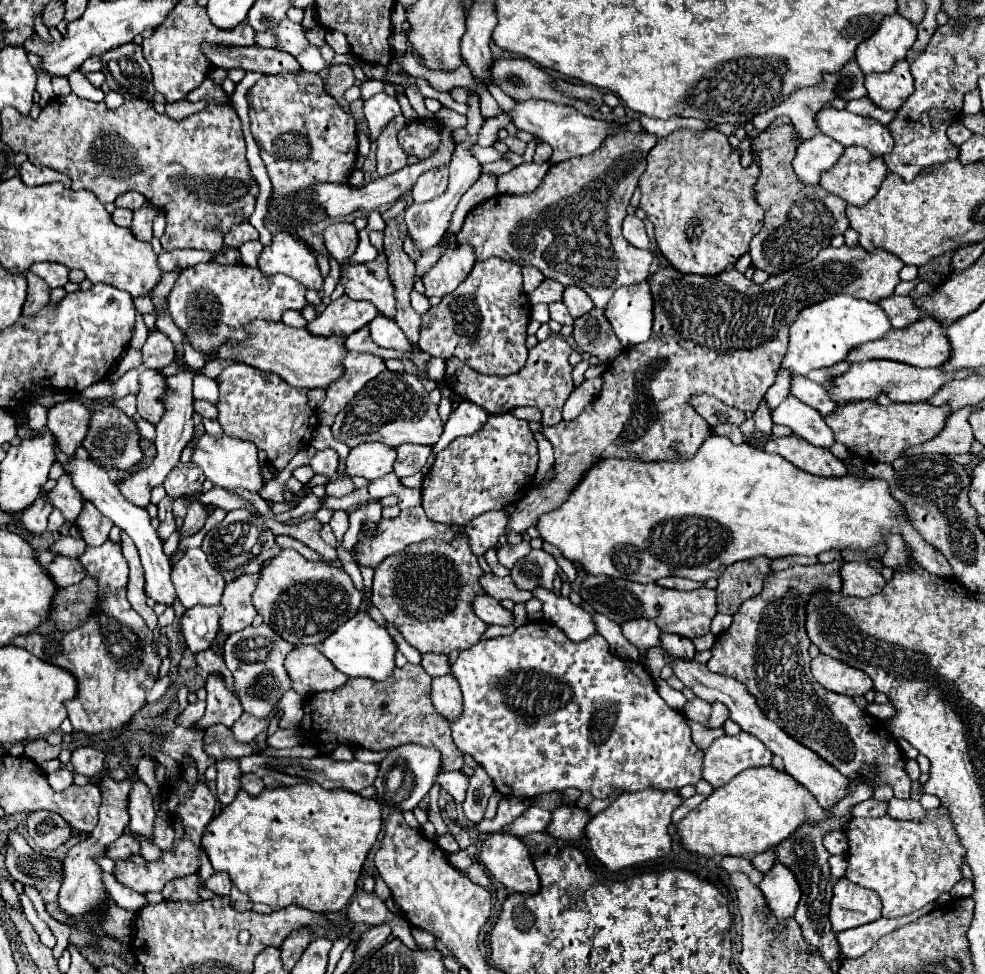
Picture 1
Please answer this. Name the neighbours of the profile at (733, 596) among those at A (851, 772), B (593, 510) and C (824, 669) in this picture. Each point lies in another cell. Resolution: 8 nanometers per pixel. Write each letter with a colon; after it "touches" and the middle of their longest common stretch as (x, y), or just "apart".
A: touches (753, 595)
B: touches (742, 560)
C: apart

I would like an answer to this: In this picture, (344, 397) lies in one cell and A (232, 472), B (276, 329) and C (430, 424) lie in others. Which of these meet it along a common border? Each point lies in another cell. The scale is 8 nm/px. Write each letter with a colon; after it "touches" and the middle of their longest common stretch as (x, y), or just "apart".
A: apart
B: touches (344, 371)
C: touches (355, 395)

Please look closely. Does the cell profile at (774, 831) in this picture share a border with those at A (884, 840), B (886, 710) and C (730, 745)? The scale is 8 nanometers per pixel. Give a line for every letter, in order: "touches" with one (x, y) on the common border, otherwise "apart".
A: apart
B: apart
C: touches (740, 772)

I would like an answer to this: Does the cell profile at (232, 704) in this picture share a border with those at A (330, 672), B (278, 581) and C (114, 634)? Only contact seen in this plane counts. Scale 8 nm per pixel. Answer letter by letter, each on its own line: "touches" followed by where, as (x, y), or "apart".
A: apart
B: apart
C: apart

